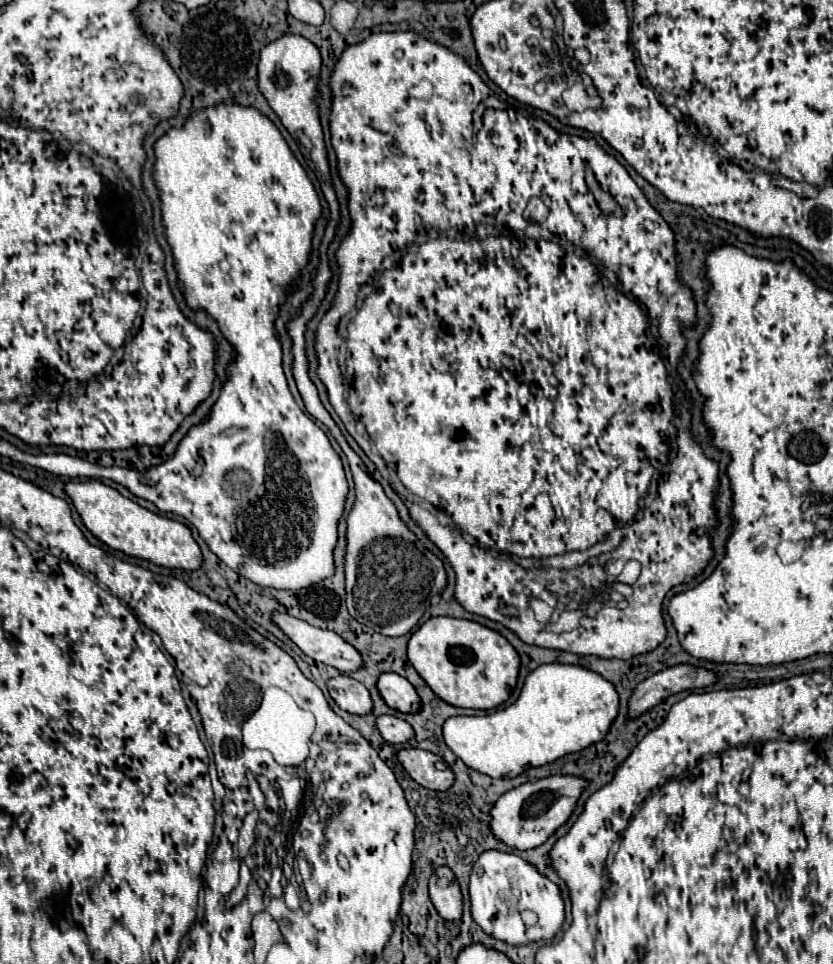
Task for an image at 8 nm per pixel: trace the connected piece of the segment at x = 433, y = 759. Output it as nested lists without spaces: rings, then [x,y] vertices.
[[[405,748],[397,754],[397,758],[409,776],[423,788],[445,792],[455,782],[455,774],[449,764],[433,752],[421,748]]]

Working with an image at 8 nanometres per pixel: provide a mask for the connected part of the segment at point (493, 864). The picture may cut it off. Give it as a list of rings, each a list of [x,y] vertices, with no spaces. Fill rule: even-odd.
[[[485,850],[473,864],[469,894],[473,920],[487,934],[513,946],[537,940],[551,940],[565,922],[565,902],[559,886],[517,854],[501,850]],[[523,910],[533,910],[537,914],[539,920],[535,926],[527,926],[521,920]]]

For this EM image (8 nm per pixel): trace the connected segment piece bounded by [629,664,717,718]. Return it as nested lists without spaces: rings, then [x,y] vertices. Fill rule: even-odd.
[[[679,664],[671,666],[663,672],[653,674],[645,682],[641,682],[635,688],[635,694],[629,702],[629,716],[637,718],[639,714],[647,712],[661,700],[665,700],[671,694],[693,690],[693,688],[705,688],[717,682],[717,674],[705,668],[697,668],[691,664]]]

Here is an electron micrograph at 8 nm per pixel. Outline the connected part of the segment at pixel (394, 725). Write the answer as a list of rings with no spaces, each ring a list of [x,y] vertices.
[[[379,716],[377,728],[379,728],[381,736],[391,744],[405,744],[415,738],[413,726],[407,720],[397,718],[397,716]]]

